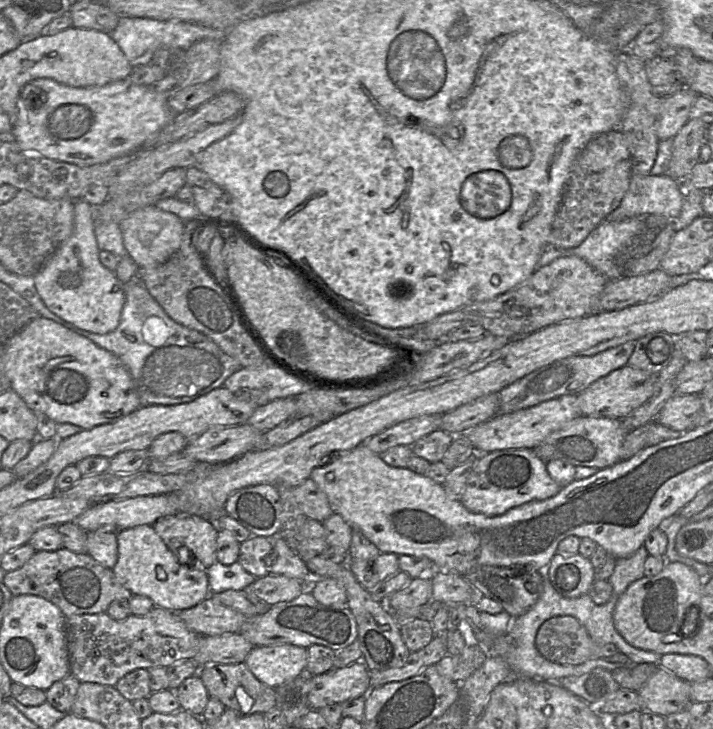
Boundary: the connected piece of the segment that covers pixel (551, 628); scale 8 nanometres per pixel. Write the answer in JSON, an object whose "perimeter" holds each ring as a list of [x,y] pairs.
{"perimeter":[[[555,616],[544,621],[536,633],[536,646],[549,661],[562,665],[581,664],[590,658],[603,658],[610,662],[631,662],[614,644],[597,645],[587,629],[573,616]]]}

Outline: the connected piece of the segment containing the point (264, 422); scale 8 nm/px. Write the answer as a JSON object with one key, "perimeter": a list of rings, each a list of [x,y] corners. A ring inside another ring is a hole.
{"perimeter":[[[295,397],[276,399],[258,407],[247,423],[262,432],[267,432],[293,417],[295,413]]]}

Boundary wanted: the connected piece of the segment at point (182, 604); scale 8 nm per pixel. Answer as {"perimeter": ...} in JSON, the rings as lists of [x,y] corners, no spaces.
{"perimeter":[[[139,525],[117,533],[118,560],[111,569],[117,581],[133,595],[146,596],[154,606],[170,611],[191,608],[211,593],[206,570],[180,565],[153,525]]]}

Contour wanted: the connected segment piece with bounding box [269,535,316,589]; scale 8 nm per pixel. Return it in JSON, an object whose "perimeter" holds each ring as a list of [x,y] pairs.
{"perimeter":[[[278,535],[270,539],[273,543],[276,561],[269,568],[269,574],[284,575],[297,579],[306,583],[306,589],[309,589],[316,579],[311,577],[305,562],[289,547],[282,536]]]}

